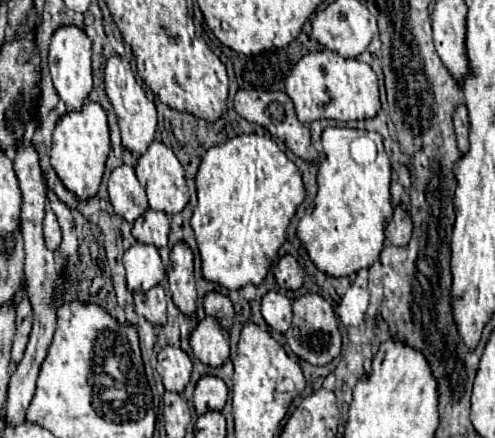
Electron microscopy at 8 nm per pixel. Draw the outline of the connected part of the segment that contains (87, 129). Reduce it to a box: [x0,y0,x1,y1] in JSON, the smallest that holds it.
[50,100,110,200]

